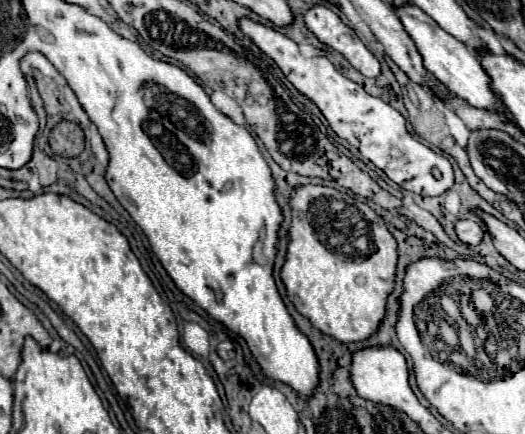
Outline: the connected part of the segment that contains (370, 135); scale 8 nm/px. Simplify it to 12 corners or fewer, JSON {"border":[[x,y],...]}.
{"border":[[254,19],[238,27],[332,131],[402,189],[454,185],[444,155],[416,141],[382,99],[302,57],[288,35]]}

